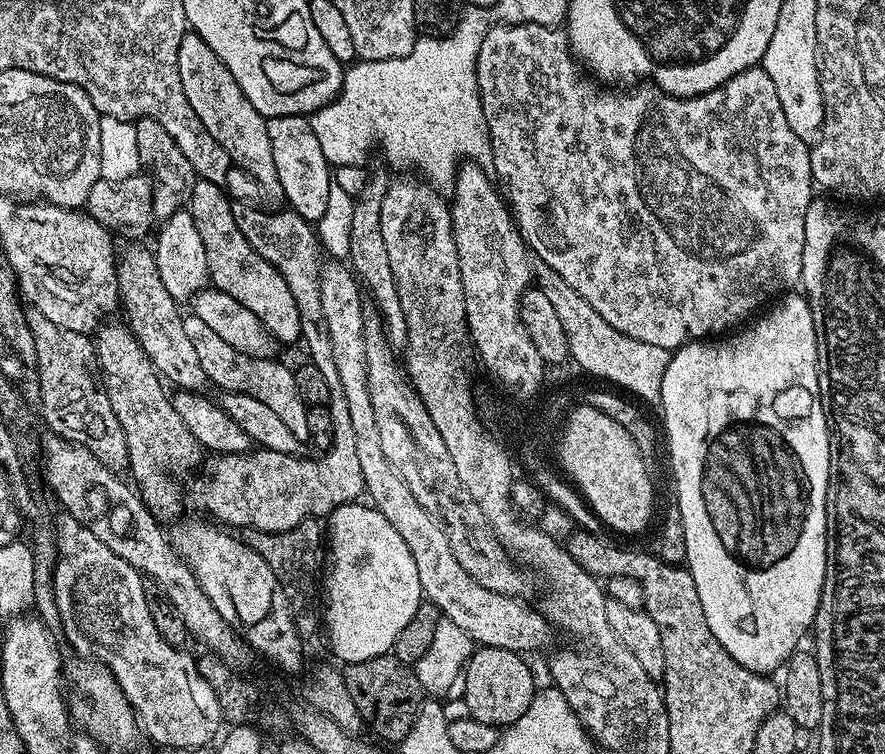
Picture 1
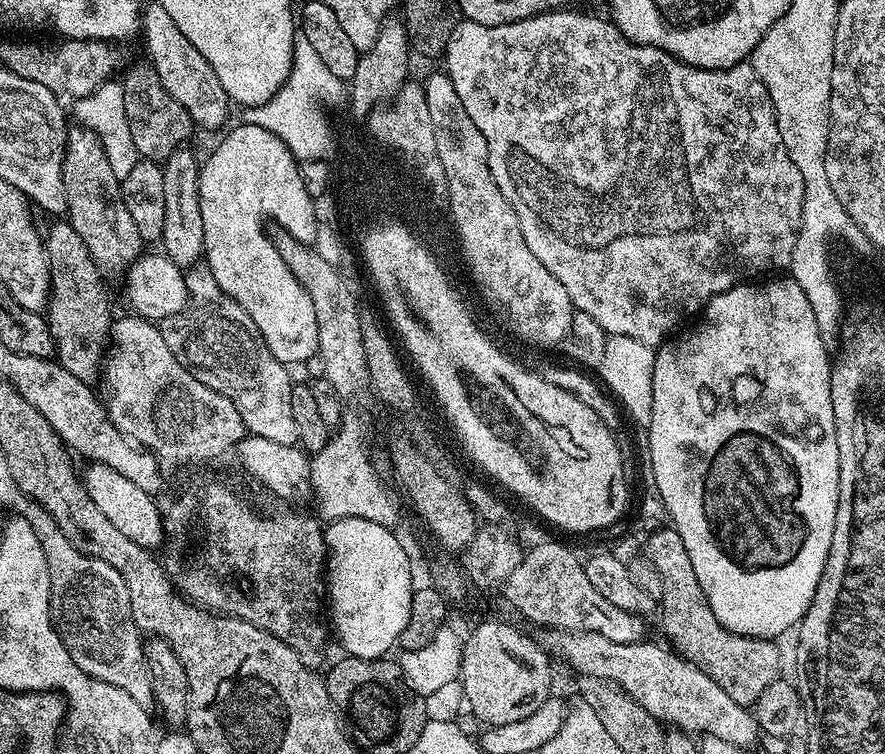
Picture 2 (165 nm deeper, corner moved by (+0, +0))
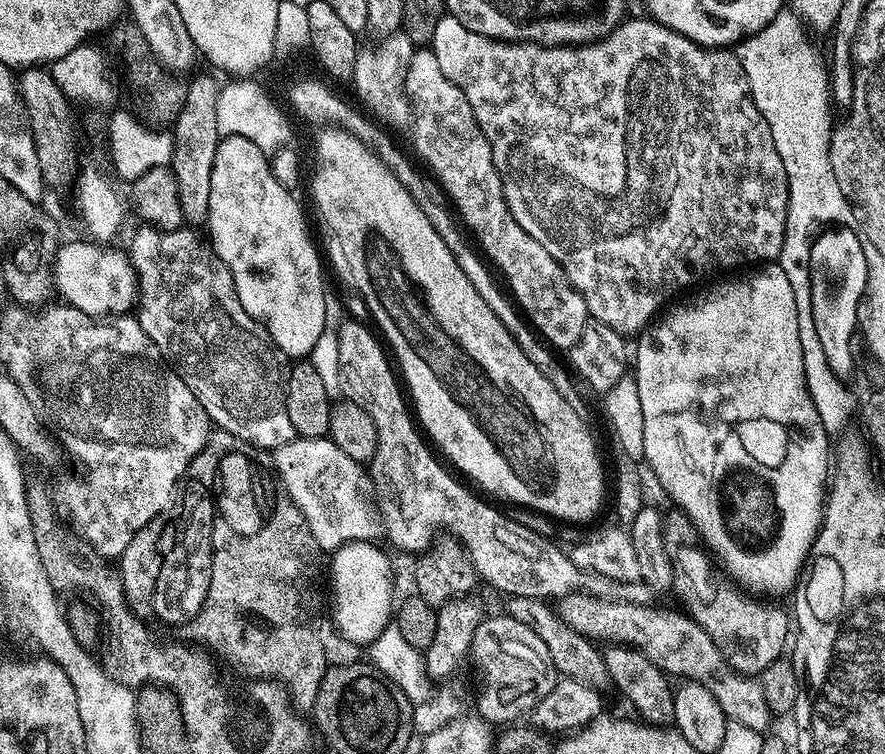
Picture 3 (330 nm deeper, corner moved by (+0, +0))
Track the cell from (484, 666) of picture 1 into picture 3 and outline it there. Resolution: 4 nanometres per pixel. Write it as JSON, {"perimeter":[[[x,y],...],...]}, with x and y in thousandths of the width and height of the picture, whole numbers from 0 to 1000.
{"perimeter":[[[573,814],[544,821],[540,836],[536,836],[536,851],[531,866],[532,879],[538,879],[538,891],[542,895],[542,939],[541,948],[546,950],[553,960],[564,963],[583,958],[591,944],[600,946],[621,915],[626,915],[631,893],[626,878],[621,878],[621,862],[617,862],[612,846],[599,836],[599,830],[590,830],[590,825],[581,825]]]}

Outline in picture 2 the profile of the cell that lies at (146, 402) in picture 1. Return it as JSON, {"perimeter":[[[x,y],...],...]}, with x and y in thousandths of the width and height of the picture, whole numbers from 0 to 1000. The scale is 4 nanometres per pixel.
{"perimeter":[[[68,289],[52,302],[52,338],[54,342],[54,358],[59,363],[59,379],[54,394],[54,407],[52,410],[52,423],[54,436],[59,440],[59,452],[63,455],[62,468],[66,471],[67,481],[79,491],[89,504],[104,507],[114,497],[115,476],[113,471],[119,471],[119,458],[123,455],[127,439],[127,403],[122,399],[122,387],[118,383],[118,377],[113,373],[115,367],[114,357],[108,354],[104,346],[102,332],[97,332],[97,321],[88,316],[88,305],[78,297],[76,290]]]}

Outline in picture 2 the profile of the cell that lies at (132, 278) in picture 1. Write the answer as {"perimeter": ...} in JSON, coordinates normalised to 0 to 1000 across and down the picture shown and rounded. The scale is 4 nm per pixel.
{"perimeter":[[[81,167],[77,172],[77,192],[72,196],[72,245],[77,257],[75,290],[88,305],[88,316],[97,321],[108,354],[122,361],[139,362],[145,351],[159,338],[165,320],[158,313],[158,301],[142,279],[138,240],[124,225],[120,199],[106,172]]]}

